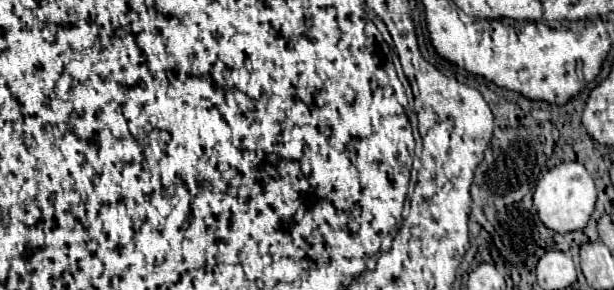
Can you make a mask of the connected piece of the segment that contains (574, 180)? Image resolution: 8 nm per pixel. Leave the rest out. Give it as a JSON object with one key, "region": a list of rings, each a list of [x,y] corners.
{"region":[[[561,162],[549,172],[545,172],[533,194],[533,206],[537,208],[541,222],[559,234],[585,228],[595,208],[595,200],[597,200],[595,182],[591,174],[585,170],[585,166],[579,162]]]}

